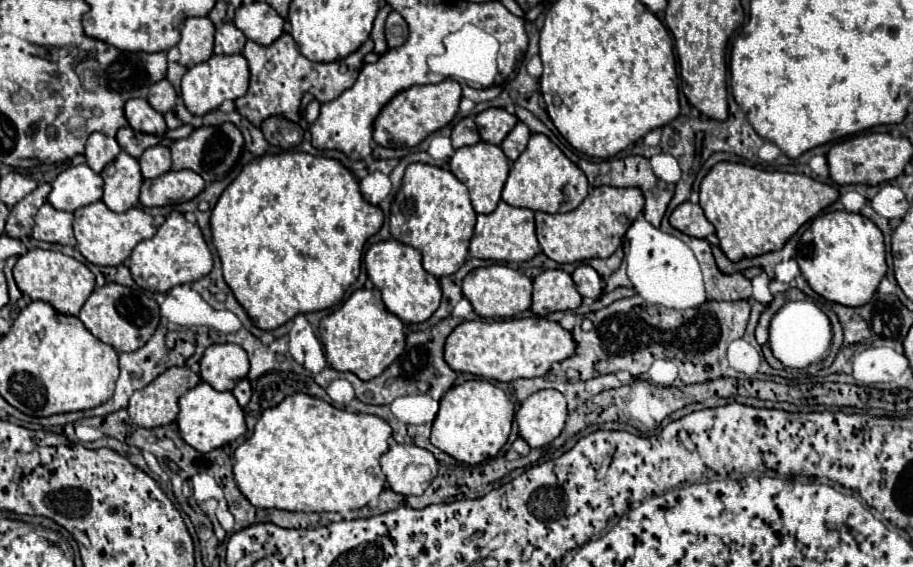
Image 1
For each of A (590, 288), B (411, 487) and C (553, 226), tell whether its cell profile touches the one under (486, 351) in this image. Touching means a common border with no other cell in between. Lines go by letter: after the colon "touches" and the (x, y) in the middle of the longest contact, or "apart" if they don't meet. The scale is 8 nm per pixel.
A: apart
B: apart
C: apart

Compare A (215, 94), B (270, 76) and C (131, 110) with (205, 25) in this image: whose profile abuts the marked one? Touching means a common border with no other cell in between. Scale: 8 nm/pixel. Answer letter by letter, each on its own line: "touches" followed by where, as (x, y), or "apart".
A: touches (200, 62)
B: apart
C: apart

